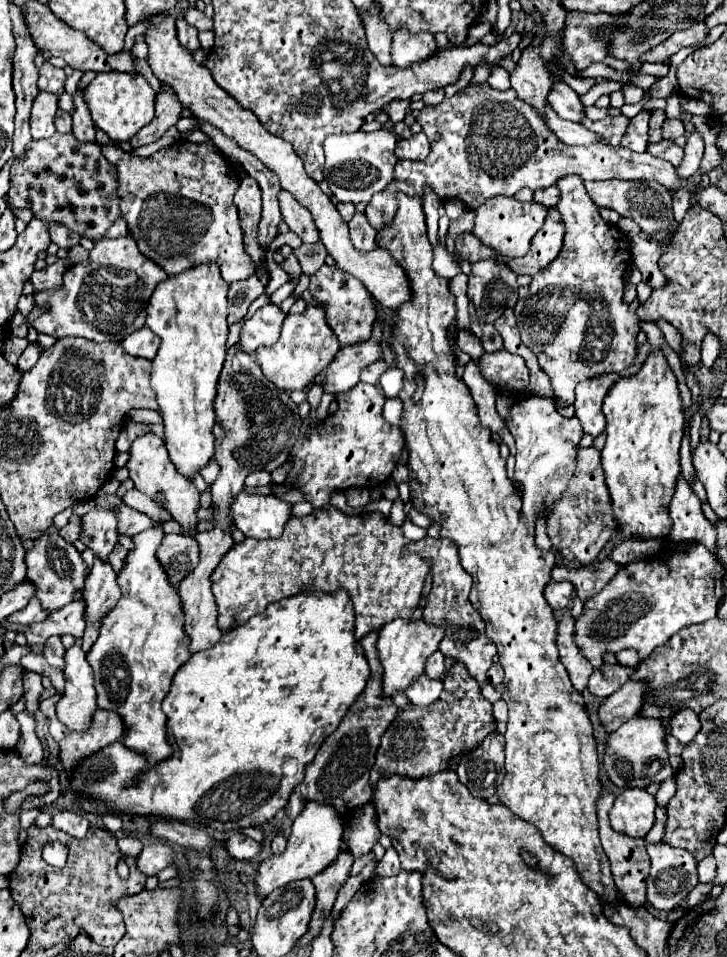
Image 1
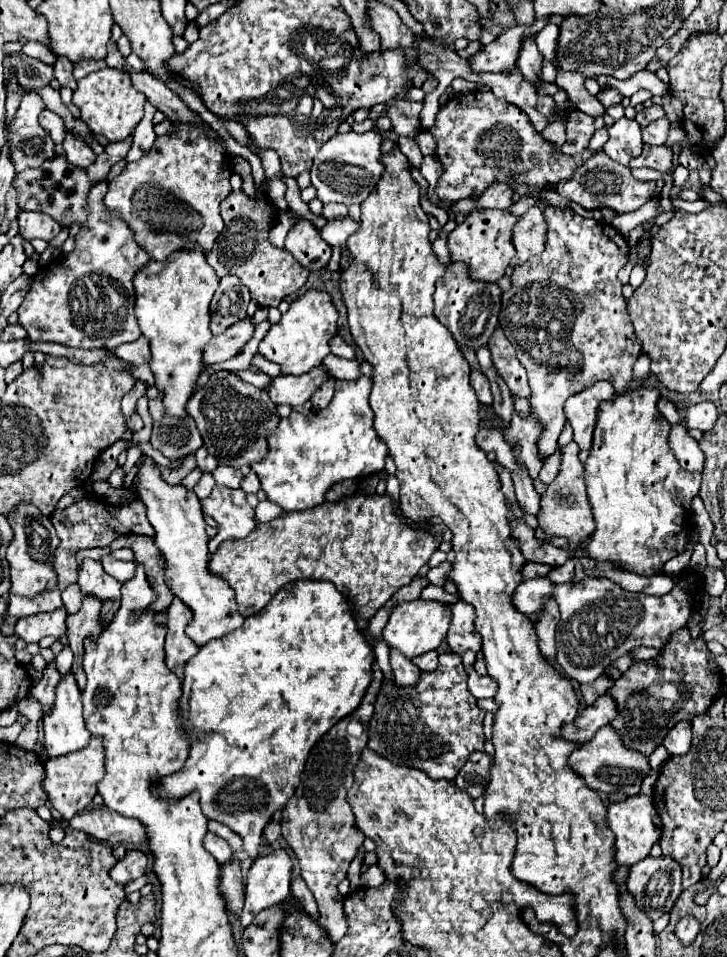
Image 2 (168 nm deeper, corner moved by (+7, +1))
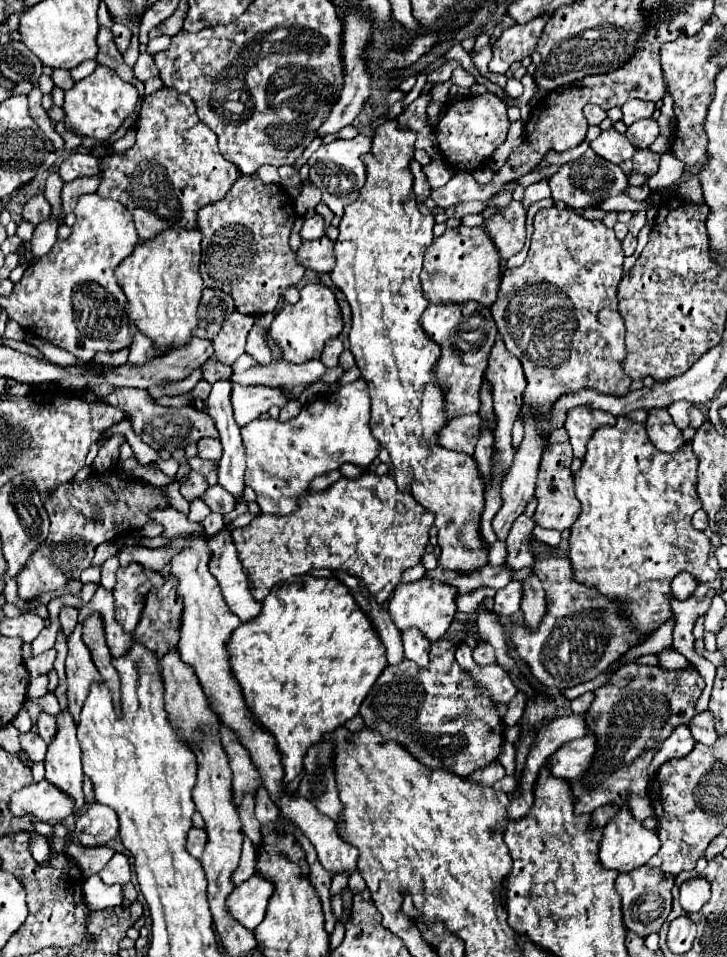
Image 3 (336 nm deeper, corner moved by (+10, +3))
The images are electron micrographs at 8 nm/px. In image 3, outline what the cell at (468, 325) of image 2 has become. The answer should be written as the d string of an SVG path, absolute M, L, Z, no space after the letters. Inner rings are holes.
M465 301L463 305L431 303L429 309L421 315L421 327L435 343L441 345L441 359L439 359L439 365L435 367L435 373L437 373L439 385L445 391L447 417L453 419L459 415L477 413L479 387L487 367L487 357L497 339L497 327L489 307L479 305L477 301Z

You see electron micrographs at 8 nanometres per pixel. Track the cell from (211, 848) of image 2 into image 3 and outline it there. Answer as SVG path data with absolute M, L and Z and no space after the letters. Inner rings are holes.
M193 827L193 829L189 831L189 837L187 837L187 851L189 851L193 857L199 859L199 857L203 855L205 845L207 845L207 831Z

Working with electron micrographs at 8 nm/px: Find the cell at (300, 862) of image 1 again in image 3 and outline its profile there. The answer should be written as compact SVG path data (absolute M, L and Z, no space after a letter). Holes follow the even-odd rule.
M253 873L243 885L235 887L233 893L227 897L227 909L239 923L253 931L263 921L273 891L275 885L269 879L265 879L259 873Z

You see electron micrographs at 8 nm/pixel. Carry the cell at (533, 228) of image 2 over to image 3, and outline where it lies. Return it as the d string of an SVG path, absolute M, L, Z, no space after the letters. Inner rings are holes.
M511 201L509 207L505 207L503 211L499 209L491 219L483 223L503 259L513 257L523 249L527 241L525 221L527 221L527 209L523 207L523 203Z

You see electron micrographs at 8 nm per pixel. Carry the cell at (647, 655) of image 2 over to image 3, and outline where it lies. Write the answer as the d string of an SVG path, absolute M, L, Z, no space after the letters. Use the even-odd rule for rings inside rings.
M667 647L661 653L657 653L657 659L659 659L659 665L663 669L685 669L685 667L689 667L689 661L681 653L677 653L673 647Z

